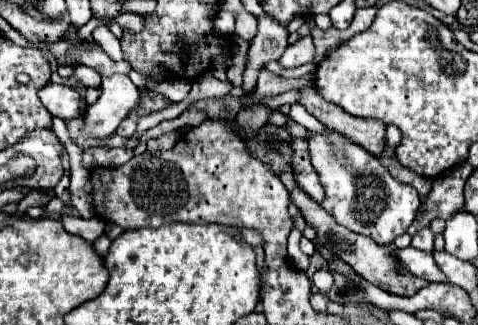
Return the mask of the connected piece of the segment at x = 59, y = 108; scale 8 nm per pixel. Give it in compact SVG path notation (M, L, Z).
M47 83L39 91L39 97L53 117L69 121L83 115L81 93L75 87L61 85L61 83Z

